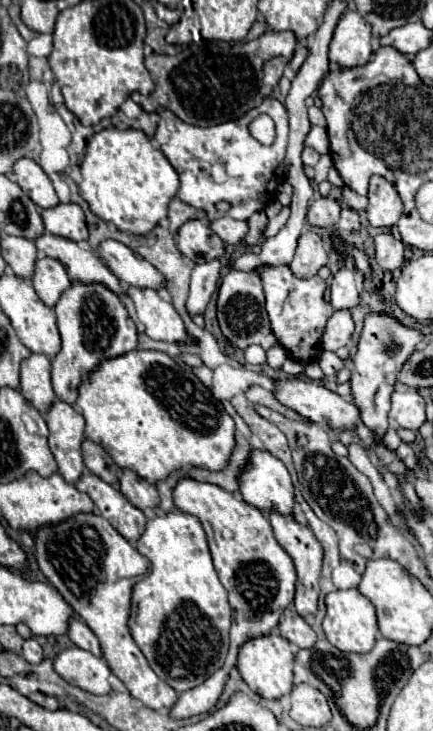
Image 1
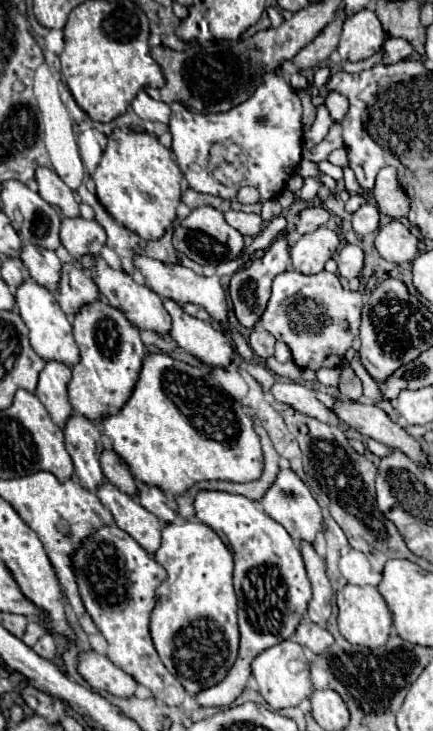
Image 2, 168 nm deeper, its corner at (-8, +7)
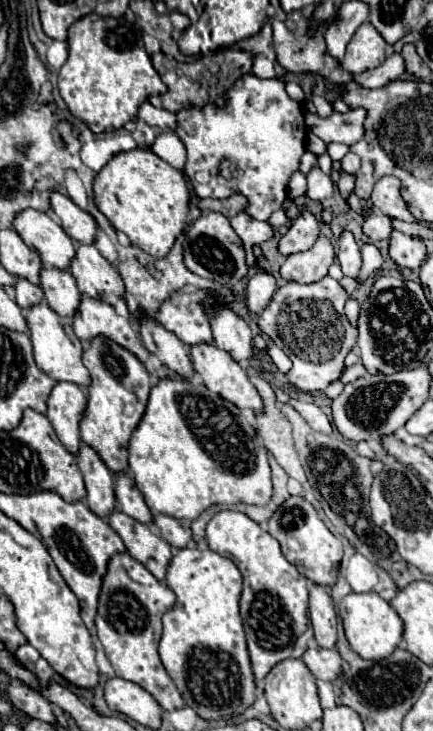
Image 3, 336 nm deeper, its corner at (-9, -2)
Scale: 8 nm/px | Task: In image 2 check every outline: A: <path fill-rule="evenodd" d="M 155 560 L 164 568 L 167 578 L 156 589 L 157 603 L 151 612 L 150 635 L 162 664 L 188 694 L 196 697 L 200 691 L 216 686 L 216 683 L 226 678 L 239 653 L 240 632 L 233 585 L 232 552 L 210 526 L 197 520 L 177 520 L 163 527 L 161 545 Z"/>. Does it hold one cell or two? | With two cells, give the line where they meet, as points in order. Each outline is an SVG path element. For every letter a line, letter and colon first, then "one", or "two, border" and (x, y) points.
A: one

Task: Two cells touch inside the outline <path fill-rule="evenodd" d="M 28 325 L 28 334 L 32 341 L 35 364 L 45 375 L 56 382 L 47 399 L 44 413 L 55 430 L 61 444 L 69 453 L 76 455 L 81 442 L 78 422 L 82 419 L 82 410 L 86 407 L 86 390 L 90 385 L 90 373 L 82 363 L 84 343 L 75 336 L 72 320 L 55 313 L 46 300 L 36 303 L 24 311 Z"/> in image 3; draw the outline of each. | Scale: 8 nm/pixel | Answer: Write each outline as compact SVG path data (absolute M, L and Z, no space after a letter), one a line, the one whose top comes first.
M46 300L26 309L24 318L28 325L37 367L55 381L70 381L84 389L87 388L90 385L90 373L82 363L84 343L75 336L72 320L55 313Z
M56 381L47 399L44 413L61 444L76 455L81 442L78 422L86 407L86 390L70 381Z

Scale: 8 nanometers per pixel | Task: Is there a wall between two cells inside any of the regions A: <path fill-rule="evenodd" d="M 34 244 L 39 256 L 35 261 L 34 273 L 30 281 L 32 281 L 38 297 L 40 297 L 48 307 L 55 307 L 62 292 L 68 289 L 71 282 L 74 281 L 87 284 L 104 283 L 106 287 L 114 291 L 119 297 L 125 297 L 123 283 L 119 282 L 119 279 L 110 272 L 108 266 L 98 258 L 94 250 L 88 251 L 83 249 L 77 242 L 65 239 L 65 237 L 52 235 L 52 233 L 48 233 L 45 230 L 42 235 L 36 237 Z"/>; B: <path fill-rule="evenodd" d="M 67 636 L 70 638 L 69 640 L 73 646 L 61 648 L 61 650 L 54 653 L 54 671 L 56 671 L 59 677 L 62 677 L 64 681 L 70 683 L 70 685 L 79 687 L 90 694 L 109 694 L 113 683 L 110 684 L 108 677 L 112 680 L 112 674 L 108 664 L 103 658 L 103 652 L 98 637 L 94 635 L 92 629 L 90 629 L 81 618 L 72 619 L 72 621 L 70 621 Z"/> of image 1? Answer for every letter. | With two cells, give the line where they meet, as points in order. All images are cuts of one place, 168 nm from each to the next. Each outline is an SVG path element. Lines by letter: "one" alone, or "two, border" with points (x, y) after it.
A: two, border (39, 255), (43, 254), (57, 259), (71, 281)
B: two, border (73, 645), (88, 650), (95, 656), (102, 658)

